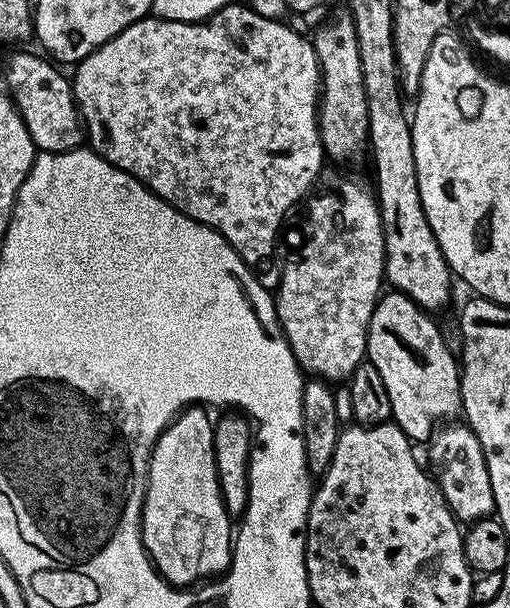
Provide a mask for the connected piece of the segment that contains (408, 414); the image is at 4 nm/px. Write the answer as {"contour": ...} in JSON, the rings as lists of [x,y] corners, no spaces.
{"contour":[[[389,290],[378,299],[373,308],[369,323],[369,346],[367,349],[368,363],[383,374],[383,383],[387,386],[387,395],[391,397],[392,423],[403,429],[410,441],[428,441],[434,435],[435,429],[442,422],[454,419],[453,415],[461,412],[461,373],[459,360],[451,349],[445,345],[437,324],[430,313],[421,308],[409,296],[396,290]]]}

